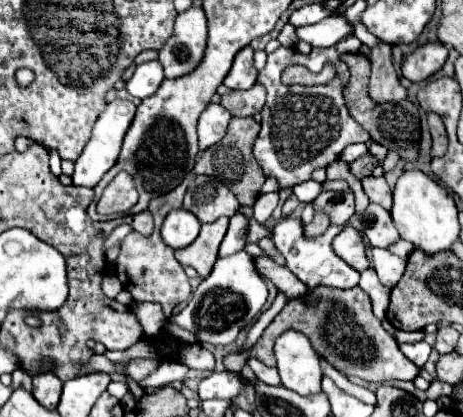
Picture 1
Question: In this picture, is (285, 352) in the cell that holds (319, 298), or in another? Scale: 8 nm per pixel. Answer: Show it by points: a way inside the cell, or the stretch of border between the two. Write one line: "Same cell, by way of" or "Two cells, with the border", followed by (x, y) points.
Two cells, with the border (276, 368), (277, 361), (273, 350), (276, 339), (282, 333), (289, 330), (304, 333), (319, 356)

